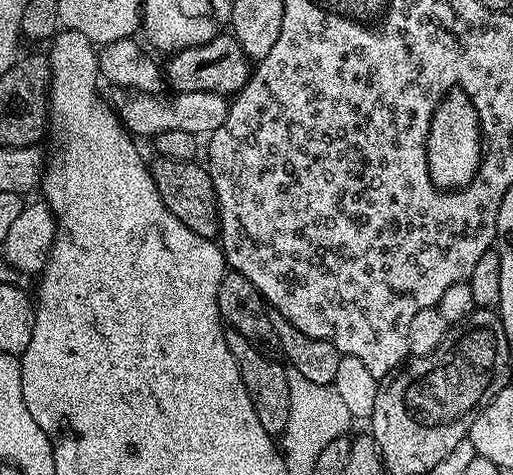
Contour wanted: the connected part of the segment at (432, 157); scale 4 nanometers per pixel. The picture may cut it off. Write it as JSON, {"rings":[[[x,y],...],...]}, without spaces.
{"rings":[[[459,89],[446,93],[435,109],[427,139],[427,167],[431,181],[439,189],[461,189],[477,173],[484,146],[477,110],[471,96]]]}

